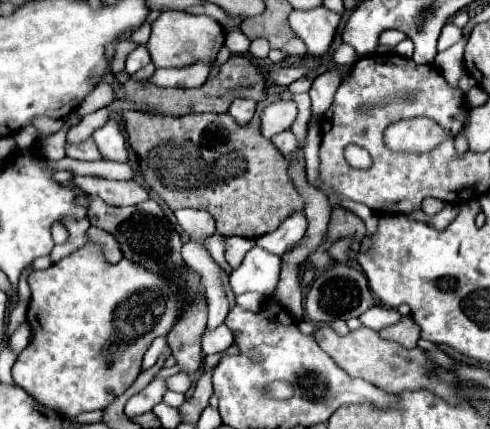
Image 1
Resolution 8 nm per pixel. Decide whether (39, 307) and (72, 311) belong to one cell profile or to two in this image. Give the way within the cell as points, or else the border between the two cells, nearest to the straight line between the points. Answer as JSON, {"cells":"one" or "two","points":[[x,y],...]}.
{"cells":"one","points":[[55,311]]}

